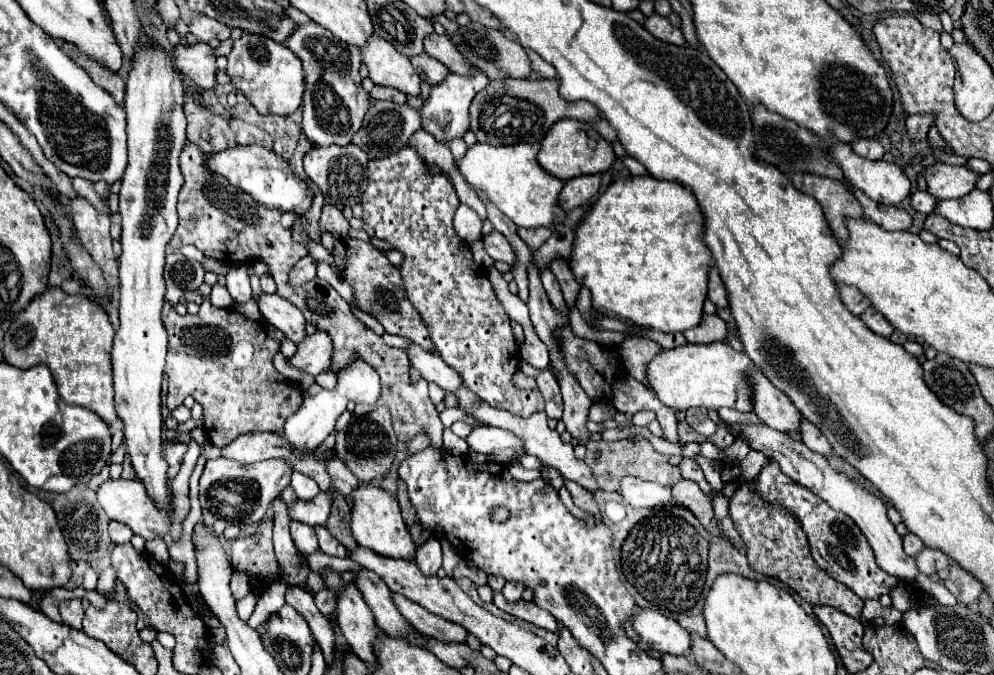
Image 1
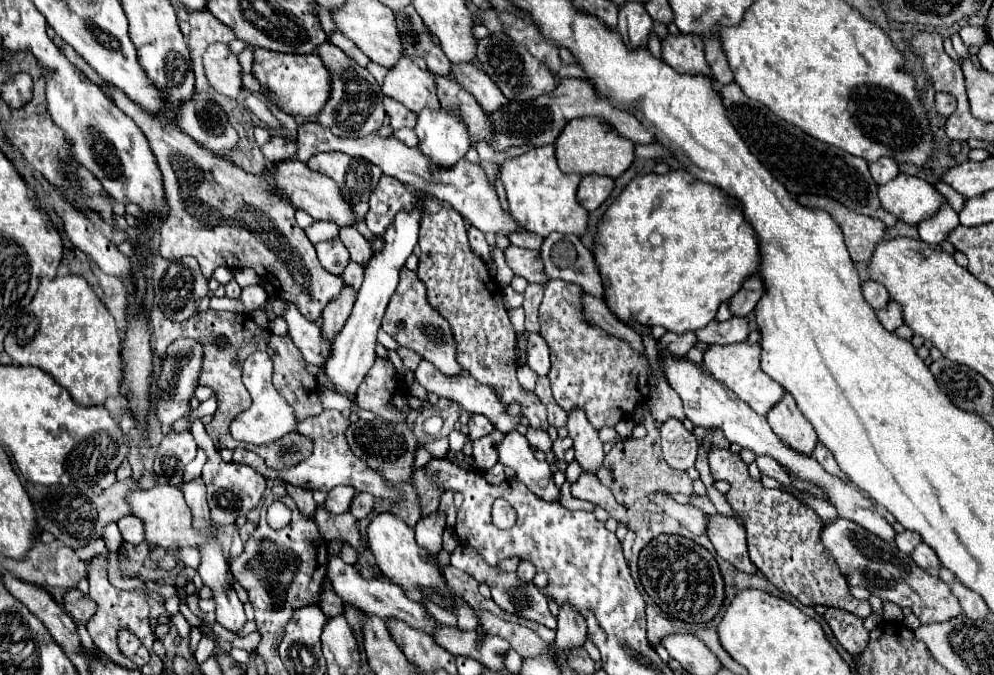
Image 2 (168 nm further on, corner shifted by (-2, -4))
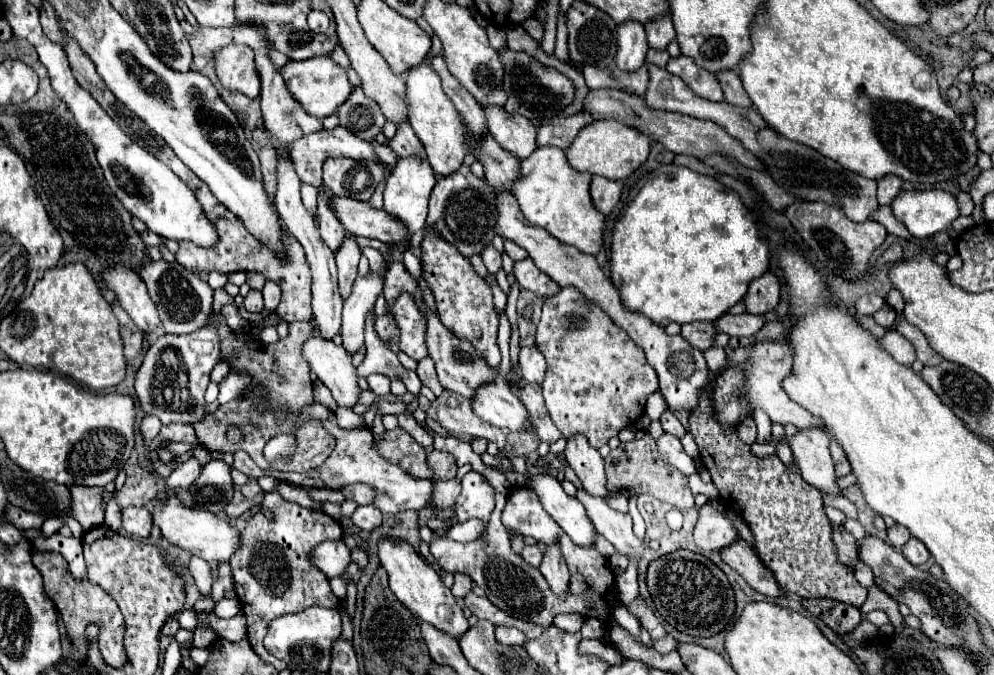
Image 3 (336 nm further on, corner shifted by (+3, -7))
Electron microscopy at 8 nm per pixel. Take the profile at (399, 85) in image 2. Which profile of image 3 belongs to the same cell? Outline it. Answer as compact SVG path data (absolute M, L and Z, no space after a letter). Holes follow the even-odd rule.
M420 64L418 68L412 68L406 82L408 82L406 102L408 102L410 124L426 148L432 170L438 172L440 176L450 176L452 172L456 172L462 166L464 156L468 154L466 152L468 144L466 144L460 114L454 108L454 104L450 102L450 98L444 94L440 76L432 70L430 64Z

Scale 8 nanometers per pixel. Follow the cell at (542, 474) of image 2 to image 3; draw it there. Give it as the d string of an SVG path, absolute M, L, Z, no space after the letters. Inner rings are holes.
M530 476L526 478L526 488L534 490L540 496L544 510L556 520L556 524L572 538L574 544L592 548L596 544L596 528L590 522L580 500L570 498L560 482L552 476Z

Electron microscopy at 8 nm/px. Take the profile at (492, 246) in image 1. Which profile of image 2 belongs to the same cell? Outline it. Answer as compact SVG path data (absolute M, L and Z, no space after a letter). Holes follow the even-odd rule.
M509 245L503 251L503 255L505 255L505 261L513 269L515 275L525 277L529 283L547 283L539 251L531 251L531 249Z

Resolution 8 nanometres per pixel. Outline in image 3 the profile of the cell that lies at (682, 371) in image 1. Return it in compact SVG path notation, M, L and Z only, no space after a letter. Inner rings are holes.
M758 342L754 346L748 348L726 348L730 366L740 366L746 372L746 394L744 400L750 404L750 410L754 412L756 408L762 408L770 420L784 424L794 424L798 430L806 430L806 428L822 428L824 430L824 422L818 416L812 416L806 408L802 408L800 404L792 402L788 398L788 394L782 388L782 380L786 376L792 374L792 348L788 342L776 344L776 342Z

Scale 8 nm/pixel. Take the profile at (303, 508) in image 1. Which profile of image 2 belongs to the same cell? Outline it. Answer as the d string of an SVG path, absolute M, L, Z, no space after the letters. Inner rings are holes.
M335 487L329 491L329 497L325 499L323 507L329 515L339 515L343 511L347 511L347 505L351 505L351 493L355 493L355 489L351 487Z

